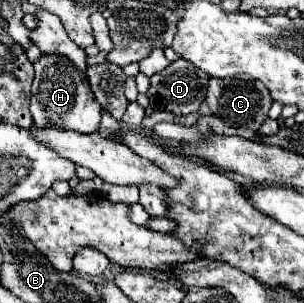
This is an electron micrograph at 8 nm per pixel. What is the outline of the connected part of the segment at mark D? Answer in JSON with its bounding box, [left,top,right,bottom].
[147,60,207,116]

